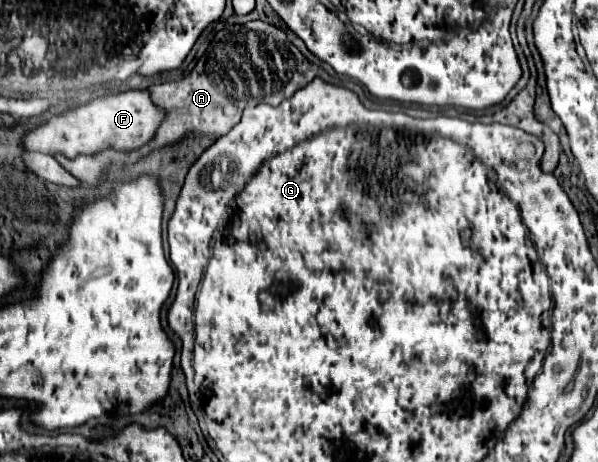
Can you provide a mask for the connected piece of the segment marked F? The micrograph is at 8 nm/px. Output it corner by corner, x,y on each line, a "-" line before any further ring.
129,90
121,94
95,98
89,104
53,116
43,126
31,130
23,142
25,142
25,150
35,150
49,156
63,154
65,158
75,158
79,154
99,154
107,148
119,152
133,152
139,150
155,136
163,118
165,118
165,110
151,102
149,90

